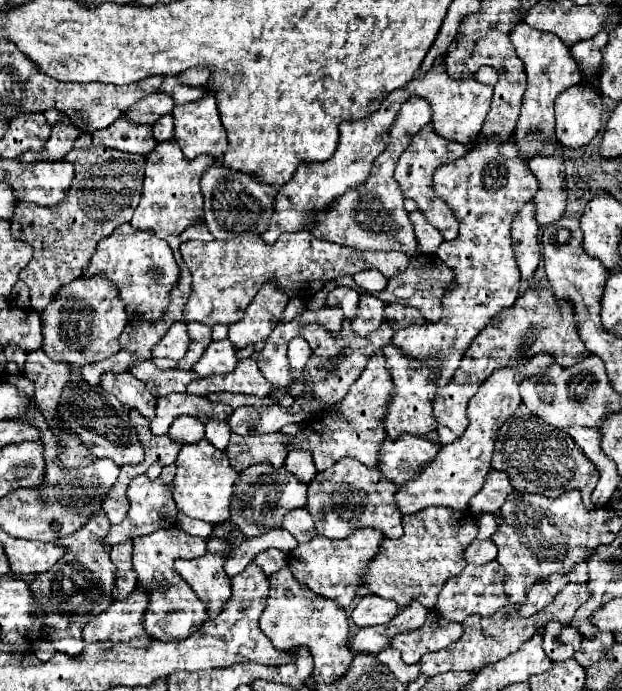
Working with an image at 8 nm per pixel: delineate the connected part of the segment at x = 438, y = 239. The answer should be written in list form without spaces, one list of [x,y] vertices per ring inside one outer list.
[[[412,211],[410,221],[414,225],[414,233],[418,239],[418,251],[432,255],[438,249],[438,245],[444,241],[442,235],[424,219],[424,215],[420,211]]]

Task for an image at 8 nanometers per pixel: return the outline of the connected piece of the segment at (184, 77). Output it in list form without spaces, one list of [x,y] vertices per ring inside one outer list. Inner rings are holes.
[[[192,67],[180,73],[178,81],[182,85],[190,85],[190,87],[204,87],[210,79],[210,69],[208,67]]]

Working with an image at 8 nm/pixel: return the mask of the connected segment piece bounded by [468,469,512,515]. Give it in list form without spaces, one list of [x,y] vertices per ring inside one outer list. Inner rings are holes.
[[[492,469],[484,479],[484,487],[470,499],[468,509],[474,515],[496,513],[504,505],[510,491],[512,491],[512,487],[510,487],[508,475]]]

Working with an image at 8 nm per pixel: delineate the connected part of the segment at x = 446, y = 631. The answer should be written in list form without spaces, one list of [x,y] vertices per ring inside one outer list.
[[[430,611],[426,623],[416,629],[416,633],[398,633],[392,637],[390,645],[402,653],[404,663],[418,663],[422,655],[448,647],[462,637],[463,632],[462,624]]]

